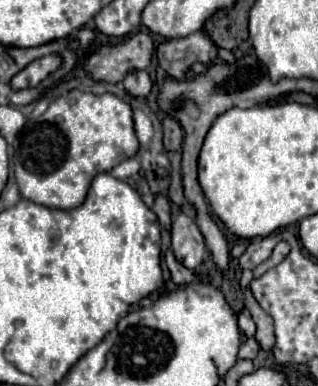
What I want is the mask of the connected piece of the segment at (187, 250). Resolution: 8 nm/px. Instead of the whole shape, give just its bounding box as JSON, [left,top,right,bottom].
[172,214,206,270]

